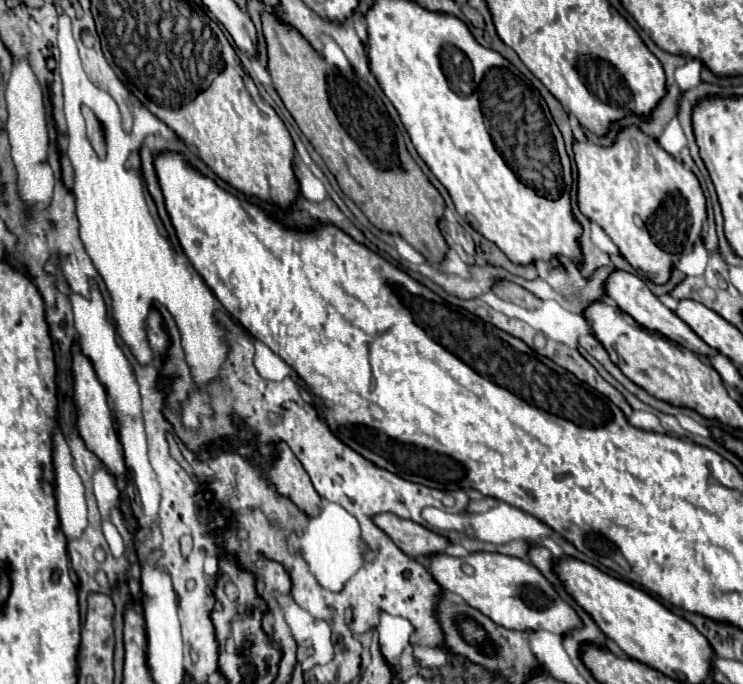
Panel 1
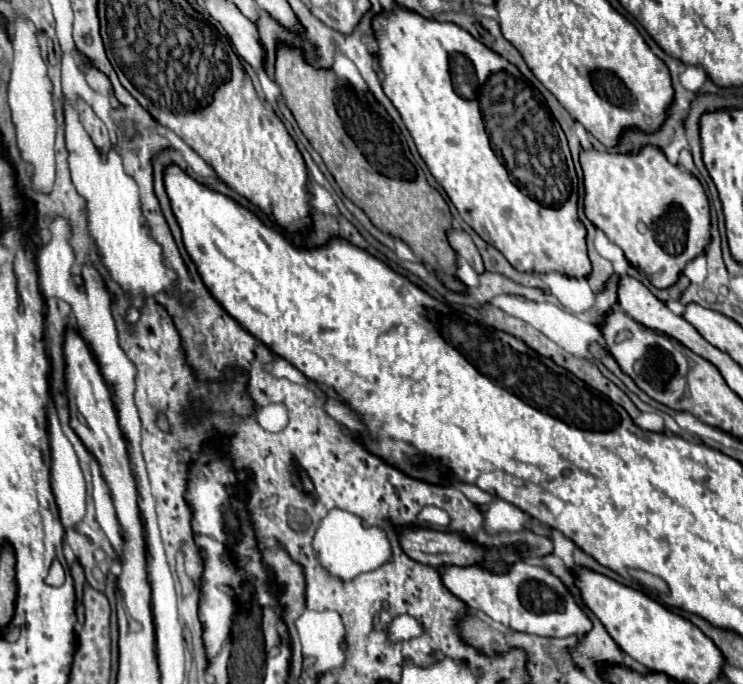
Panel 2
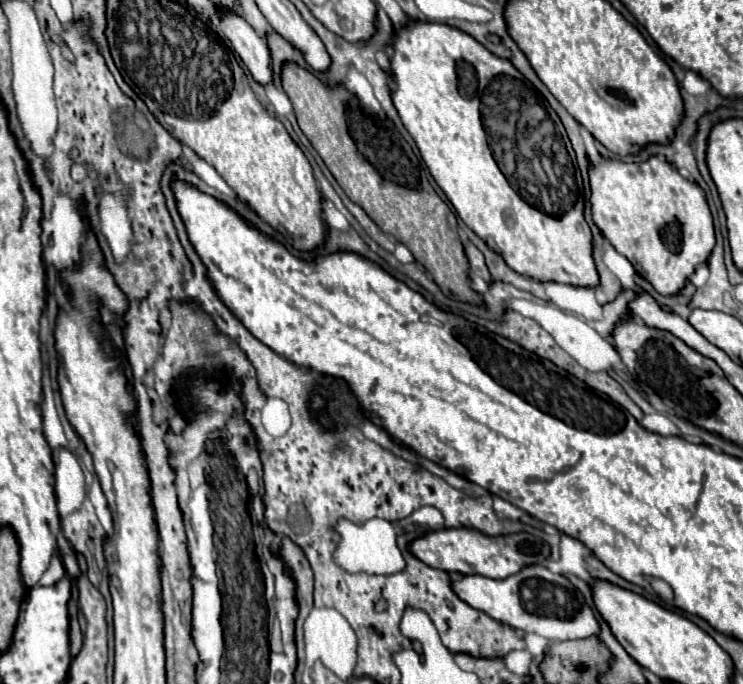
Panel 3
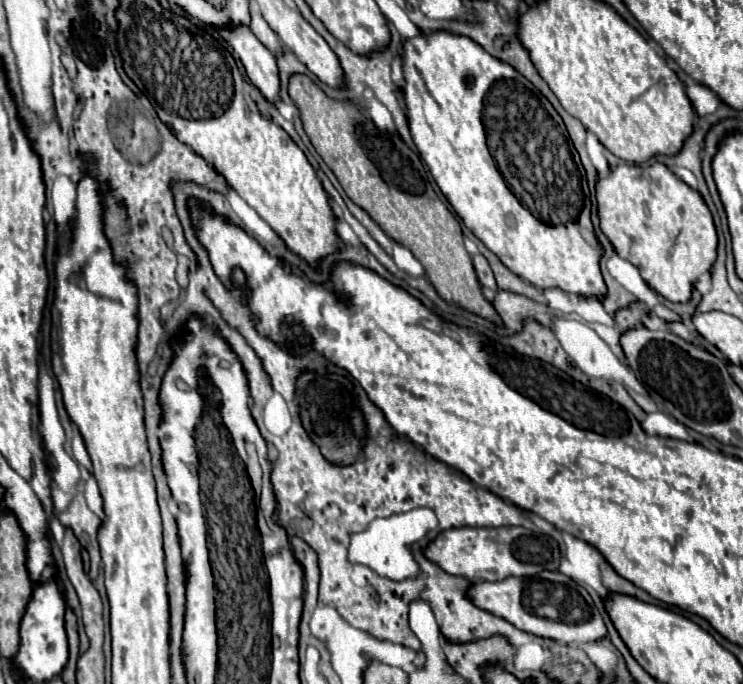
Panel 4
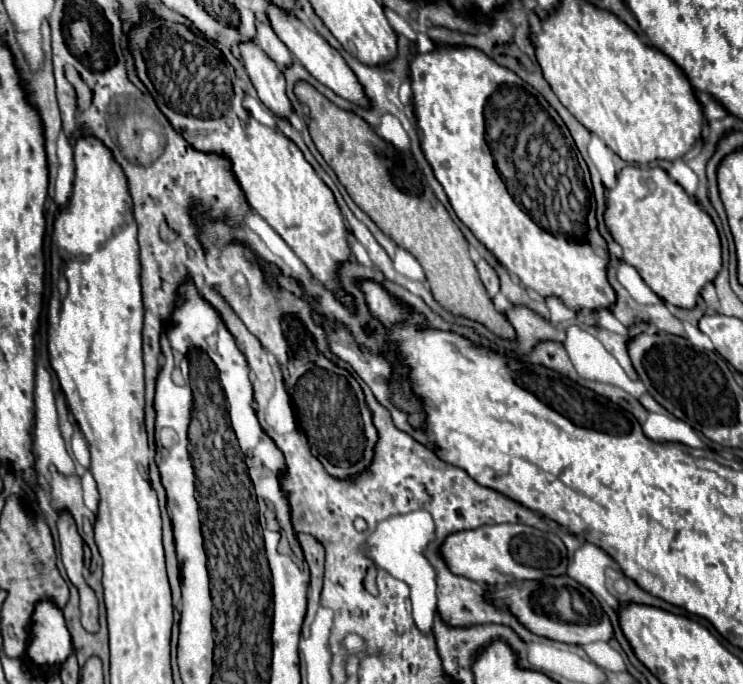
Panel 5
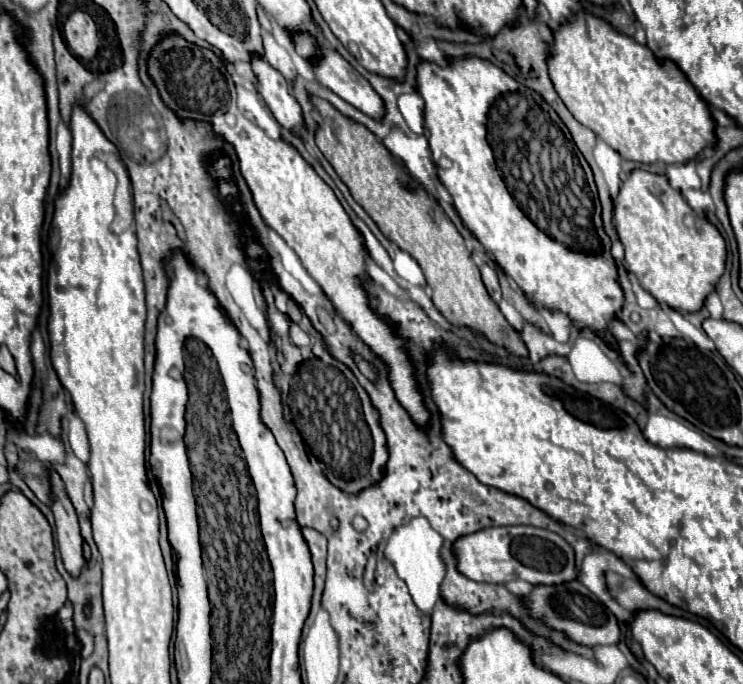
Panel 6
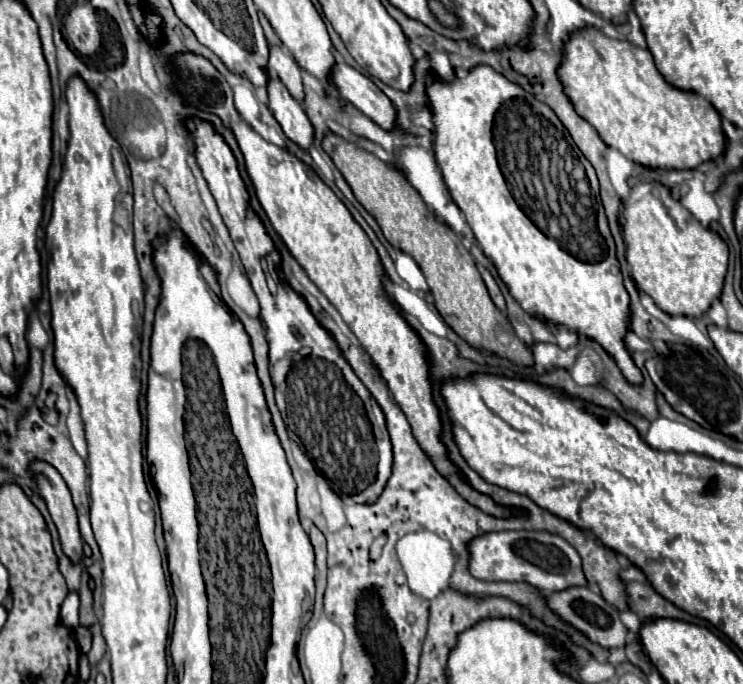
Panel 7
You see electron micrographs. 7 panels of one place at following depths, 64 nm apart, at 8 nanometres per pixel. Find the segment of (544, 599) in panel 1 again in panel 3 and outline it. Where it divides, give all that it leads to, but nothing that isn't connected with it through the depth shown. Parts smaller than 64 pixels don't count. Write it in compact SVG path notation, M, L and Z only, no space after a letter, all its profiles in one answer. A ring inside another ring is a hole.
M544 566L522 568L518 574L512 574L504 580L460 574L452 580L452 590L458 594L460 600L480 612L486 612L494 620L504 622L522 632L544 636L548 640L588 638L598 634L600 630L592 606L584 602L584 598L580 596L580 592L576 592L570 580L562 574L550 572Z

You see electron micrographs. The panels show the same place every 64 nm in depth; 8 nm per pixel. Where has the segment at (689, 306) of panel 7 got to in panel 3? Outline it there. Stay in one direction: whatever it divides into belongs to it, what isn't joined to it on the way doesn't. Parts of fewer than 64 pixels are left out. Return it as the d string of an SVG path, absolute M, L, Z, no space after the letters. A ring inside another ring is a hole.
M656 154L648 156L644 162L624 162L618 158L606 158L602 162L594 162L588 166L590 176L590 210L594 224L602 230L608 242L626 256L636 272L640 272L656 292L660 294L676 294L688 276L708 260L714 248L714 224L712 214L704 196L704 190L686 180L674 166L662 162Z

